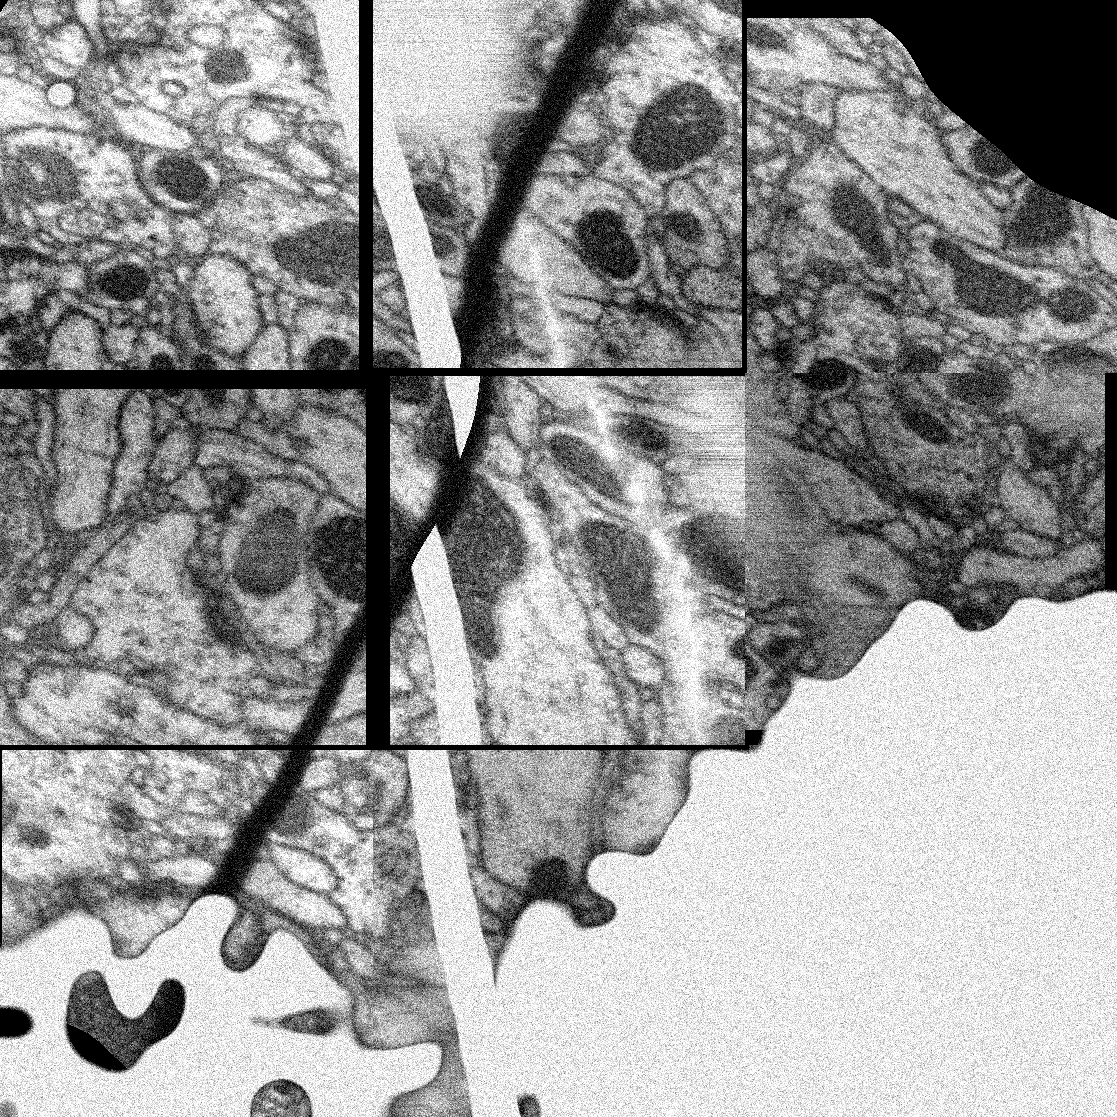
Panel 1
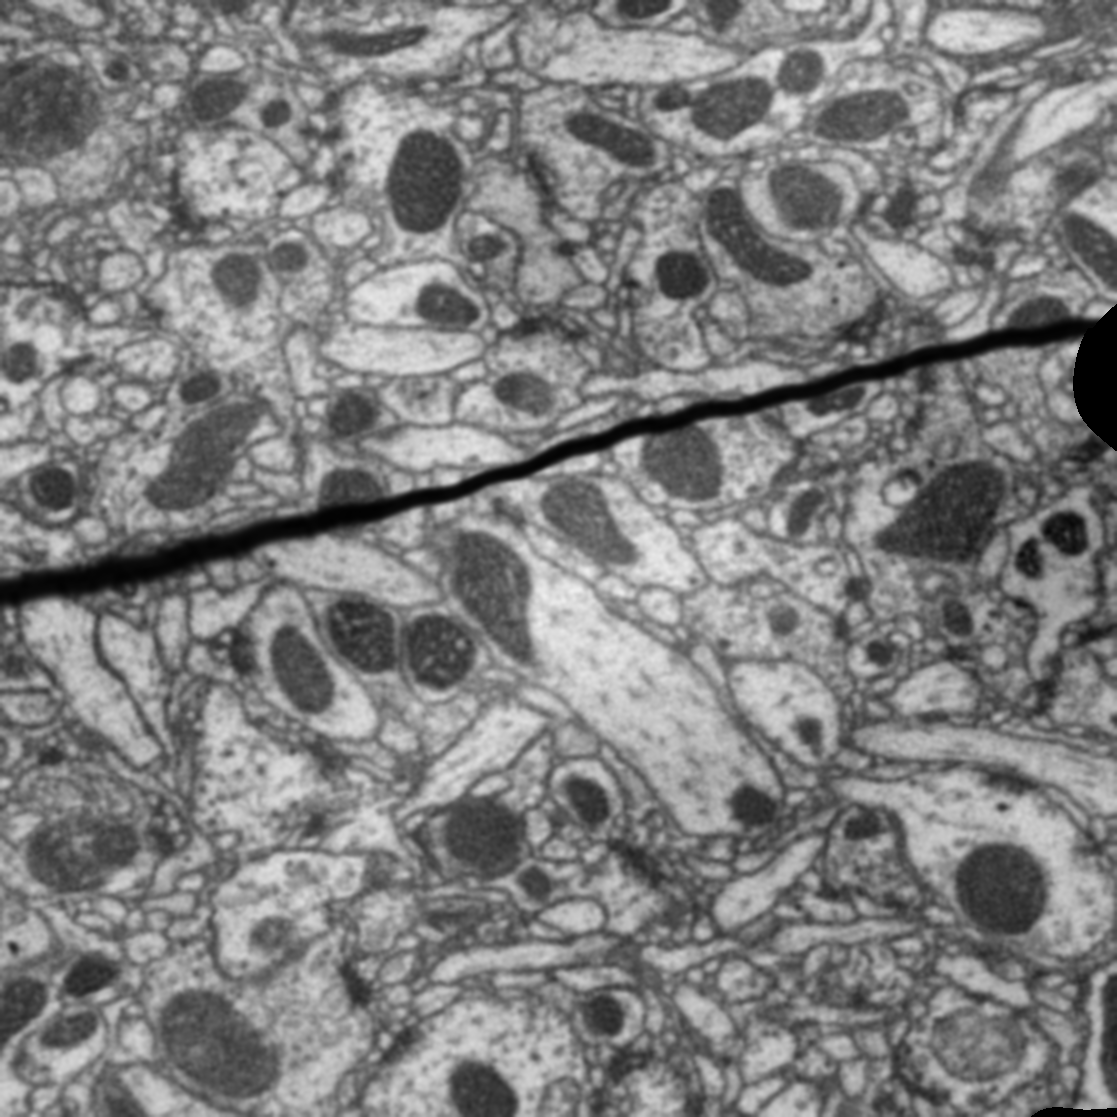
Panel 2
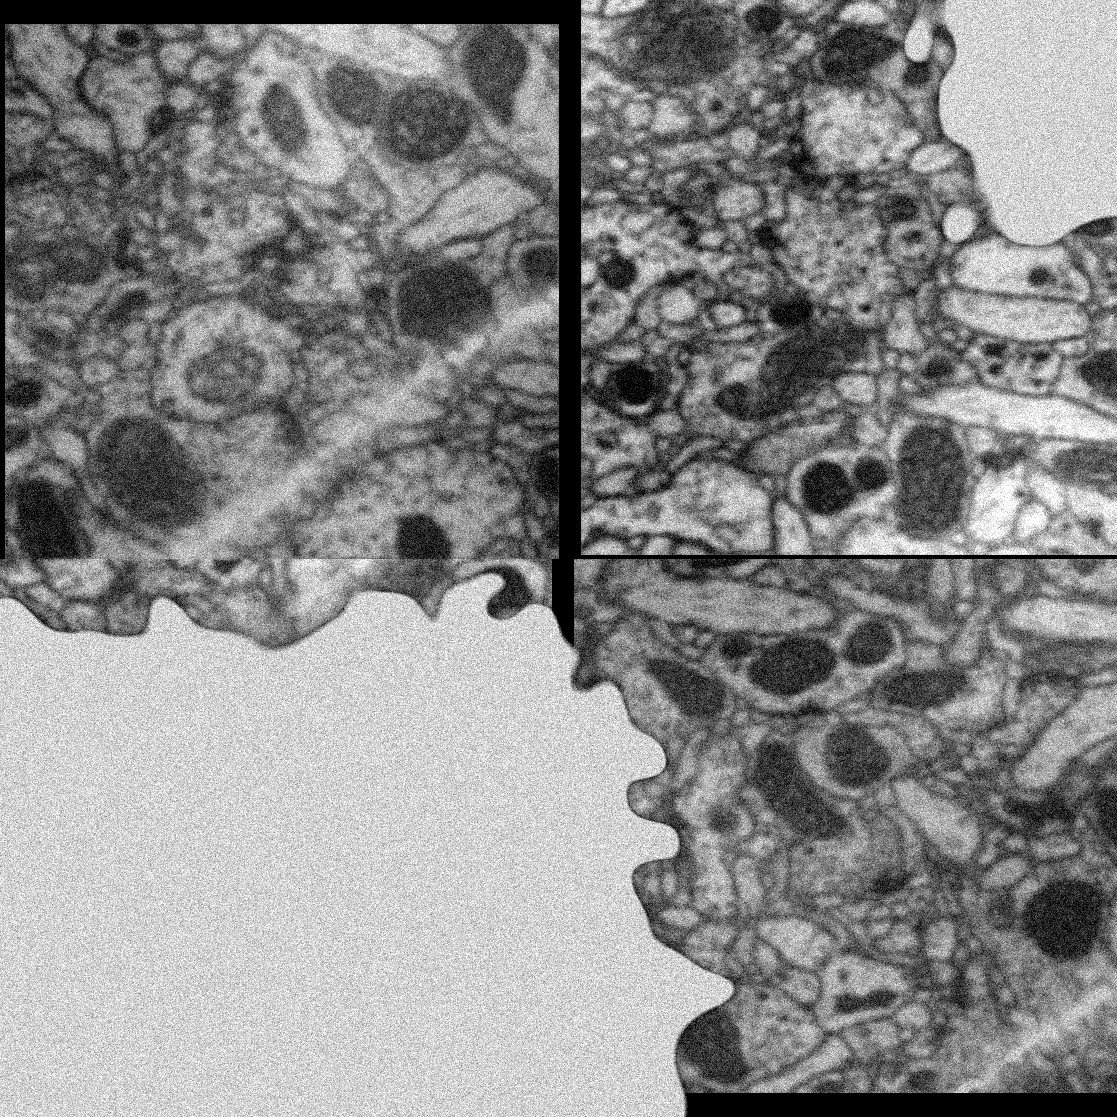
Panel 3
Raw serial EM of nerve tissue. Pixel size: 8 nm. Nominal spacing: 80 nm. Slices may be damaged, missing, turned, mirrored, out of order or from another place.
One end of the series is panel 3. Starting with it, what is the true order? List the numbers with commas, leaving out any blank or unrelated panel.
3, 2, 1

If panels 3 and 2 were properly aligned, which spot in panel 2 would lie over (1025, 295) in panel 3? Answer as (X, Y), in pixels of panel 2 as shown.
(422, 325)

